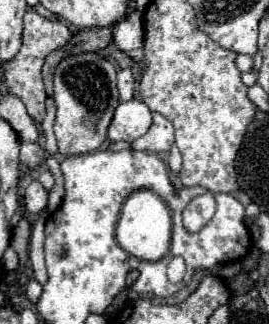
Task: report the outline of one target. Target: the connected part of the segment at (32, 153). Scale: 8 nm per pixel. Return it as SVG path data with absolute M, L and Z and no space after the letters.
M23 143L19 157L21 157L21 163L23 163L25 167L33 169L33 167L37 167L37 165L43 161L45 151L43 151L37 143Z

